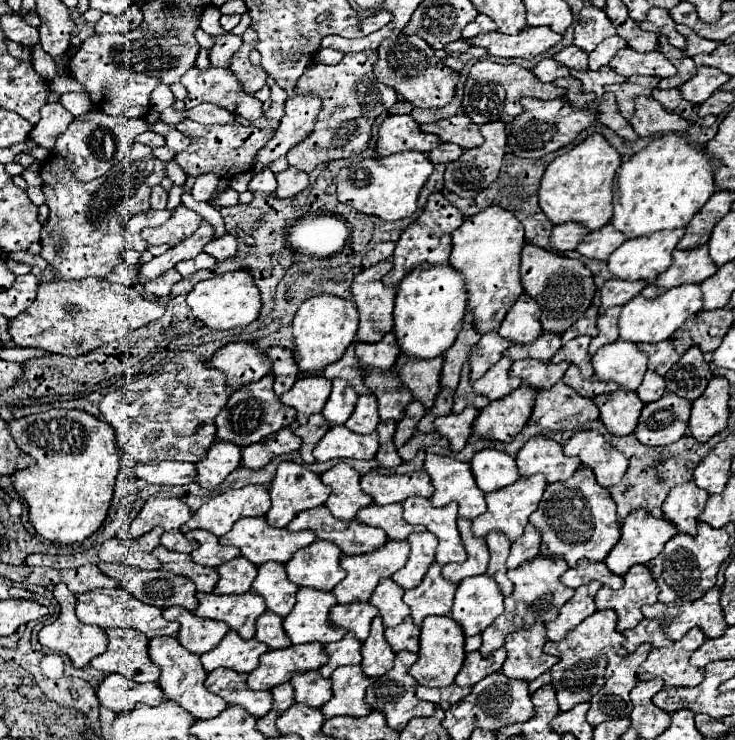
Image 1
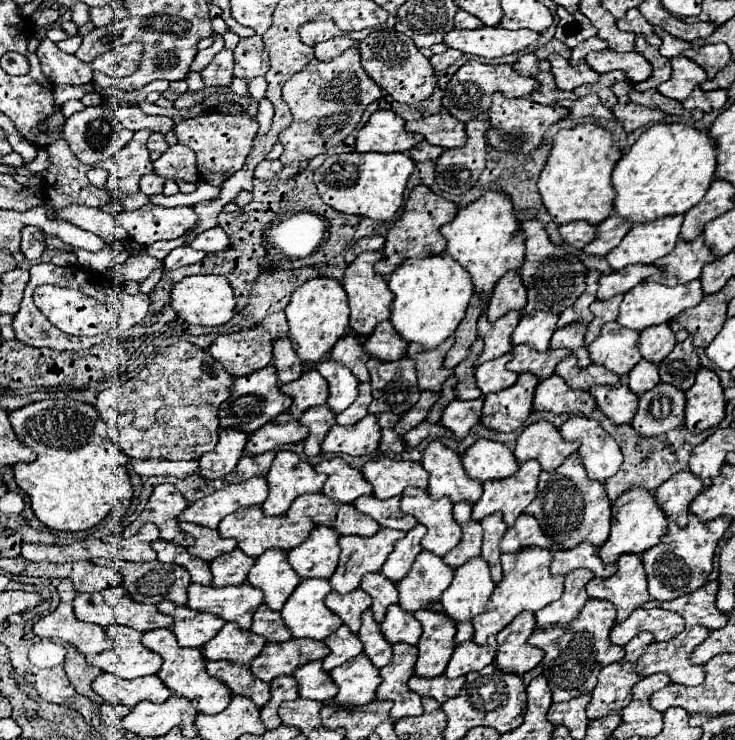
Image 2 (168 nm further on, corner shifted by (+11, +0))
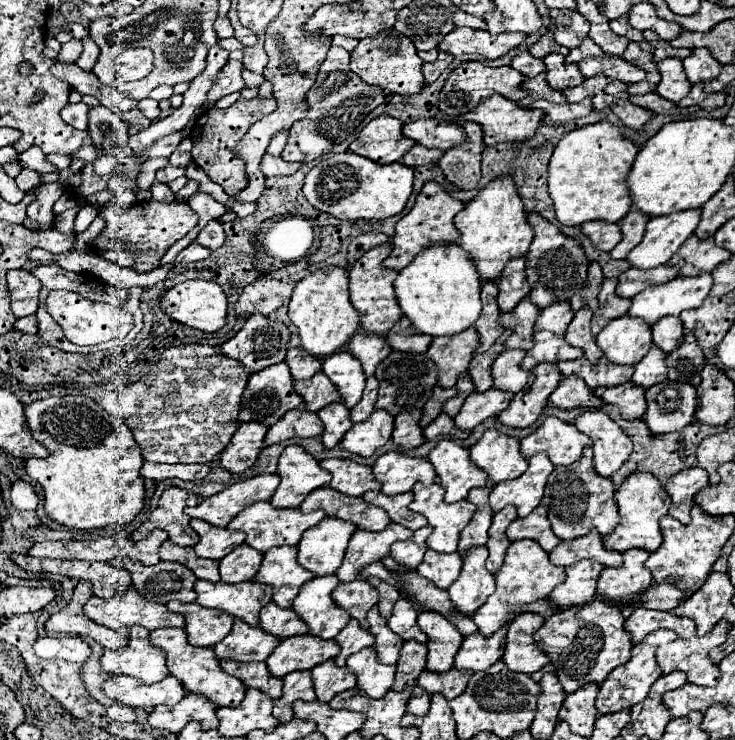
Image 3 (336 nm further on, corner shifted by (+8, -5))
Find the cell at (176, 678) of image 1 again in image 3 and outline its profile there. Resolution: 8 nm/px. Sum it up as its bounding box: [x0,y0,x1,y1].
[149,628,245,708]

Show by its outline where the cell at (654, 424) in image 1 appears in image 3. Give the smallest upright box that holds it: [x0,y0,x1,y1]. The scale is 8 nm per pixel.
[643,380,697,436]

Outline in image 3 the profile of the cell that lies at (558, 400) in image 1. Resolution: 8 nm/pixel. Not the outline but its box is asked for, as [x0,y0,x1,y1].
[549,376,603,410]

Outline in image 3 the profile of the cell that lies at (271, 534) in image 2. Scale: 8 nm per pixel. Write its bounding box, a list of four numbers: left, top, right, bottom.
[229,502,325,554]

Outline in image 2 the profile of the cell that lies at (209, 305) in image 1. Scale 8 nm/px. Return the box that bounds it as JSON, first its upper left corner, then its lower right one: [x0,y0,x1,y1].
[170,275,234,325]

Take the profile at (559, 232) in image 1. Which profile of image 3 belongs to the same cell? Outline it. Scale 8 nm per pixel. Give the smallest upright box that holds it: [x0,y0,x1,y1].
[581,220,621,252]

